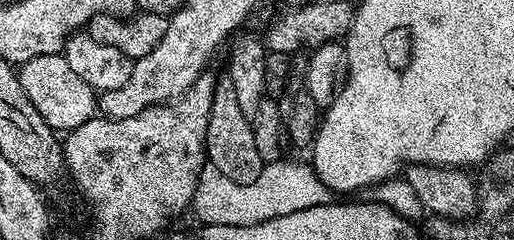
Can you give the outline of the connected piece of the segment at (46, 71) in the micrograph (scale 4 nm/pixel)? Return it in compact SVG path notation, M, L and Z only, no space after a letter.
M62 54L35 56L20 66L18 75L29 101L56 132L71 132L96 116L98 108L96 90L89 87L85 79L70 69L69 61Z

